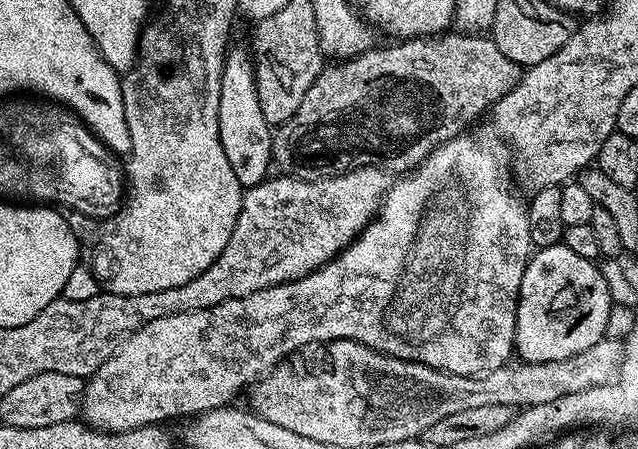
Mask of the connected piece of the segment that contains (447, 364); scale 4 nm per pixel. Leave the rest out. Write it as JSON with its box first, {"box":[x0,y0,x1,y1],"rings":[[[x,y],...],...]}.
{"box":[81,135,533,433],"rings":[[[460,135],[458,137],[453,137],[444,142],[443,145],[438,145],[438,147],[433,150],[433,152],[431,152],[421,164],[415,166],[415,168],[410,170],[410,172],[406,175],[400,176],[403,178],[401,178],[396,185],[394,182],[394,184],[388,188],[387,193],[383,197],[383,204],[380,205],[379,212],[375,215],[375,220],[369,222],[368,225],[363,228],[362,233],[360,233],[346,249],[342,249],[342,251],[339,252],[339,254],[329,263],[325,263],[321,266],[321,268],[315,269],[312,273],[308,274],[307,277],[302,277],[300,281],[286,281],[280,285],[274,285],[268,289],[262,289],[261,291],[257,291],[248,297],[234,297],[225,303],[221,303],[217,307],[209,307],[208,309],[202,309],[201,311],[185,311],[184,313],[178,313],[177,315],[165,315],[161,319],[153,319],[152,321],[143,322],[136,333],[133,333],[130,337],[120,341],[119,346],[115,349],[114,353],[109,355],[109,359],[105,359],[105,363],[101,363],[101,367],[97,367],[97,371],[92,373],[90,377],[86,378],[83,387],[83,400],[81,402],[82,420],[86,422],[86,424],[90,425],[92,429],[106,429],[112,433],[124,433],[130,429],[145,427],[146,425],[163,425],[164,423],[167,423],[167,420],[169,420],[170,417],[183,417],[182,419],[190,419],[197,413],[204,413],[210,409],[222,409],[230,406],[232,402],[234,402],[231,400],[234,399],[235,392],[237,392],[238,389],[245,388],[244,390],[246,390],[248,387],[254,386],[255,382],[258,381],[260,377],[270,373],[271,370],[276,368],[276,366],[280,363],[286,362],[288,360],[287,356],[289,356],[290,353],[295,353],[298,349],[305,348],[306,345],[315,345],[318,341],[320,341],[320,343],[326,343],[328,341],[349,339],[350,341],[361,343],[365,347],[373,347],[377,351],[393,355],[397,359],[416,361],[422,365],[428,365],[434,369],[440,369],[446,373],[461,375],[462,377],[481,377],[484,373],[488,373],[497,367],[508,364],[515,353],[515,316],[517,315],[517,307],[519,306],[519,288],[521,287],[521,279],[525,275],[525,267],[527,266],[528,261],[530,261],[533,256],[533,246],[527,239],[527,207],[524,198],[521,199],[517,194],[515,194],[516,186],[513,184],[512,178],[509,176],[508,146],[495,135],[490,135],[491,137],[467,136],[468,135]]]}

